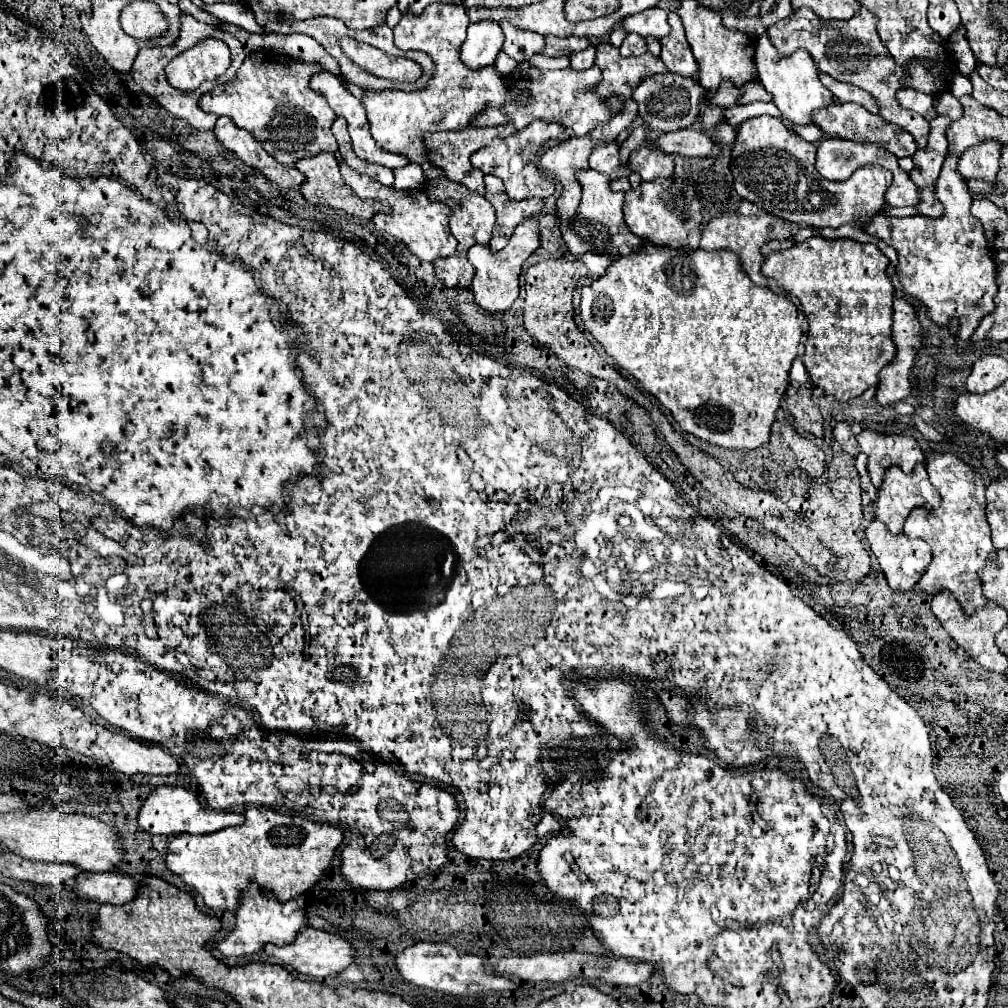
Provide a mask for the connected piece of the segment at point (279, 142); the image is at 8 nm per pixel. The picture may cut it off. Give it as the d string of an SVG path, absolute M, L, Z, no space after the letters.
M256 51L244 59L232 83L216 85L204 93L200 107L208 113L232 117L232 121L250 131L278 163L294 165L298 159L318 155L320 151L336 153L338 143L330 131L336 113L330 111L326 99L310 87L310 79L318 71L322 71L322 67L288 59L276 51Z

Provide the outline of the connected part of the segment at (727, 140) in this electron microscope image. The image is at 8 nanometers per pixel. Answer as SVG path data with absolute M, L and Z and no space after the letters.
M728 123L720 125L718 131L716 131L716 139L718 139L722 145L732 145L734 139L736 139L736 131L734 131L734 127L728 125Z

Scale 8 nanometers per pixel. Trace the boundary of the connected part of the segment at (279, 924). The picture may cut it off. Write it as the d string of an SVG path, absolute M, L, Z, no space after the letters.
M244 895L240 907L236 909L236 927L234 931L214 947L226 955L226 957L240 957L240 955L252 955L264 949L266 943L282 945L282 943L294 943L296 935L306 927L306 913L296 909L292 913L284 913L282 903L272 897L264 895Z

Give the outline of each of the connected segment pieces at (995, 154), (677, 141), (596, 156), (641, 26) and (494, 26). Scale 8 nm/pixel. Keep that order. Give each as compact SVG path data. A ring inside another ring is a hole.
M992 139L988 143L968 147L968 151L960 155L958 171L962 173L964 179L982 179L982 181L994 183L998 173L1000 149L1002 149L1002 143L996 143Z
M678 129L666 133L656 139L654 145L664 153L680 153L688 157L716 157L720 153L720 147L716 143L712 143L706 135L694 129Z
M616 141L608 145L598 145L592 151L592 157L589 157L589 166L593 170L607 174L611 179L620 179L622 177L622 163L620 163L620 147ZM611 168L611 173L606 173Z
M658 7L640 11L636 15L630 15L630 17L622 19L622 27L628 33L638 33L642 37L652 35L656 39L666 37L668 31L670 31L670 25L666 21L666 11L664 9L658 9Z
M480 21L468 27L468 37L460 47L460 61L466 67L482 69L494 63L504 43L502 29L496 21Z

